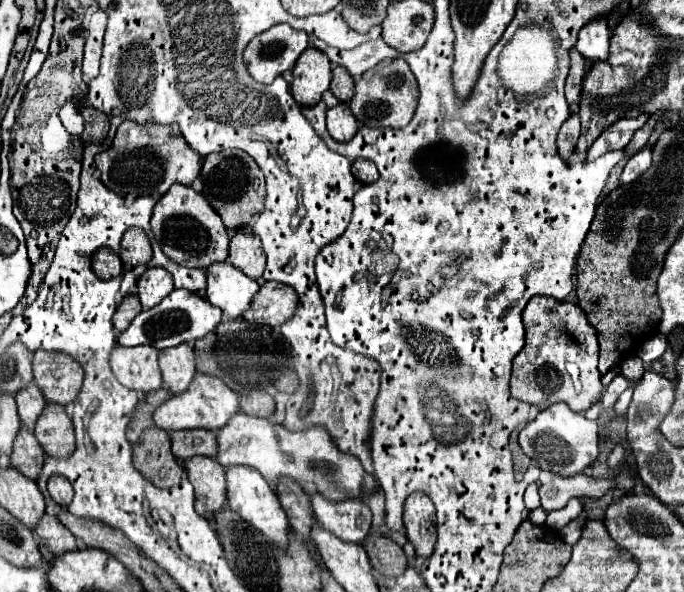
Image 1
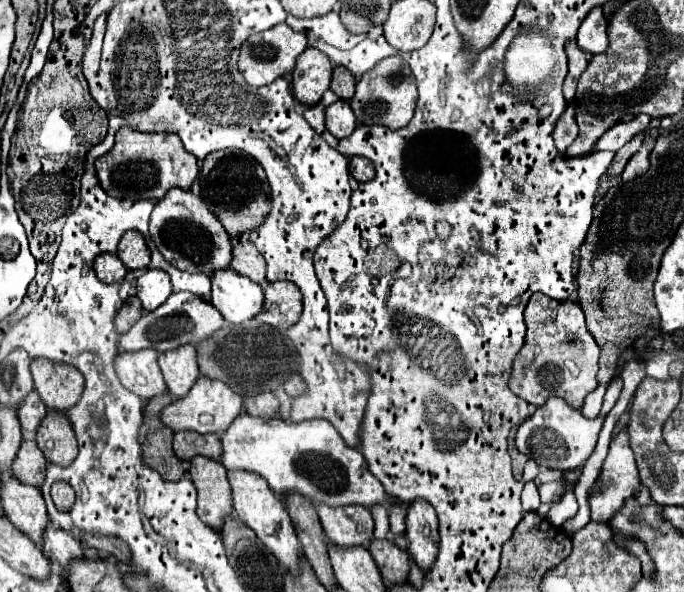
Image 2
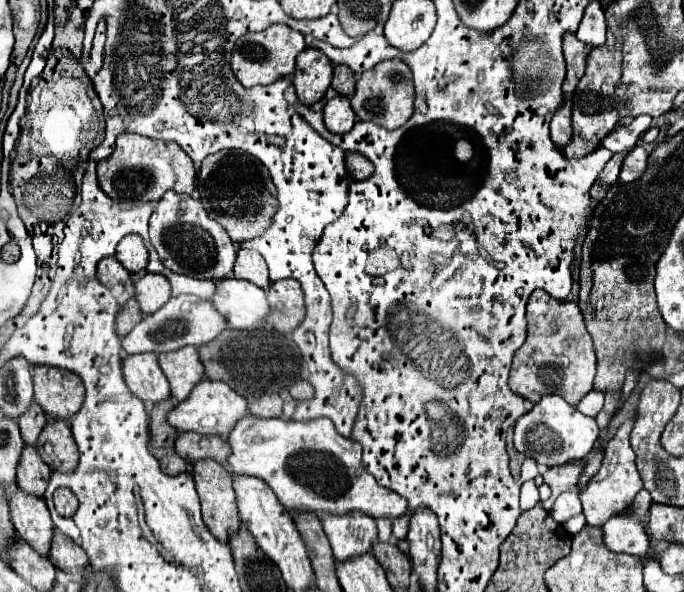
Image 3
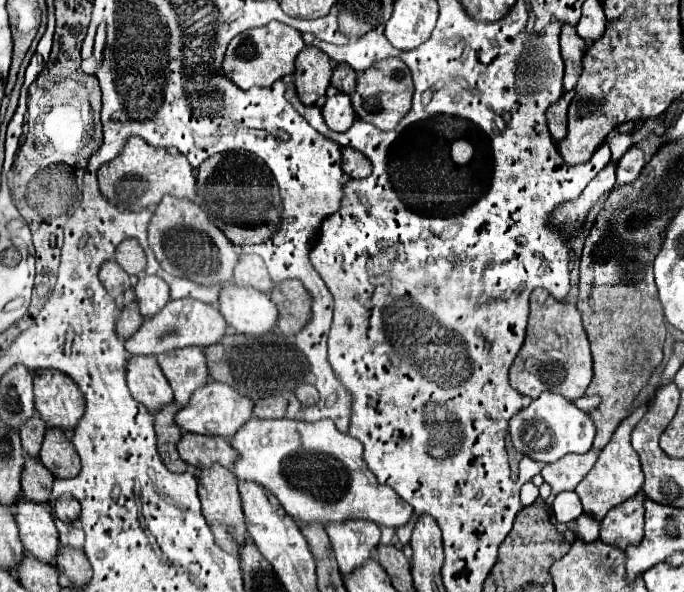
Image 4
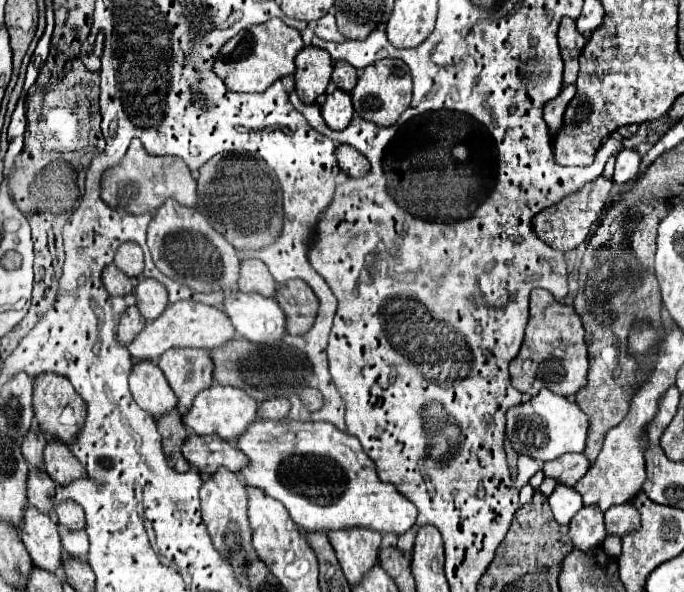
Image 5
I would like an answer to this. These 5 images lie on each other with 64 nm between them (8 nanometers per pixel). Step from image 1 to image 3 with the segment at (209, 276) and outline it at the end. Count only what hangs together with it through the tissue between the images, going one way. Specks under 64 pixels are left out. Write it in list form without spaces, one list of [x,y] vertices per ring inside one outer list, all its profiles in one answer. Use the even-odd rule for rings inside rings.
[[[222,278],[216,282],[216,310],[226,318],[230,328],[252,330],[264,322],[270,306],[266,292],[248,280]]]

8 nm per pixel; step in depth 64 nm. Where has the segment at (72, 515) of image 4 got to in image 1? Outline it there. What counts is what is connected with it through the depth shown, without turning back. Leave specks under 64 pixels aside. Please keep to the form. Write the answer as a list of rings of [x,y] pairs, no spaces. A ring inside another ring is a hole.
[[[60,474],[50,476],[50,480],[48,480],[48,492],[50,492],[52,500],[58,506],[66,508],[68,502],[72,502],[72,484],[68,482],[68,478],[64,478]]]

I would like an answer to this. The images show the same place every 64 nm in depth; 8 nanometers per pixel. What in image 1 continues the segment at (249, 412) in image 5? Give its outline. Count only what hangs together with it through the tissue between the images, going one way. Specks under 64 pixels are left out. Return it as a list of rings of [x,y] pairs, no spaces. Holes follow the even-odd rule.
[[[196,374],[192,384],[186,392],[178,396],[170,396],[166,402],[162,402],[154,412],[154,424],[166,432],[172,430],[188,430],[188,428],[204,428],[218,432],[220,426],[232,418],[232,414],[238,412],[238,394],[232,392],[220,378],[208,376],[208,374]]]

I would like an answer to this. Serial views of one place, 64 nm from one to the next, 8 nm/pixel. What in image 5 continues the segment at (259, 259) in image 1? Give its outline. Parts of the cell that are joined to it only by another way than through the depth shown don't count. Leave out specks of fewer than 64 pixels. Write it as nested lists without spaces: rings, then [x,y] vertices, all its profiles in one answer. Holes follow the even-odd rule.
[[[246,258],[246,260],[242,260],[242,266],[240,266],[238,288],[242,292],[258,292],[264,296],[274,296],[276,282],[270,276],[270,272],[262,260]]]

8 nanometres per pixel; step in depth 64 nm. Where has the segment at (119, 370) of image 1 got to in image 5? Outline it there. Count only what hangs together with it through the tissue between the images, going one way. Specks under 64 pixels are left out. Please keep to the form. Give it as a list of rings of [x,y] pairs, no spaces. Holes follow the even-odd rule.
[[[156,360],[136,362],[128,382],[136,404],[154,418],[176,406],[176,396],[168,386]]]

